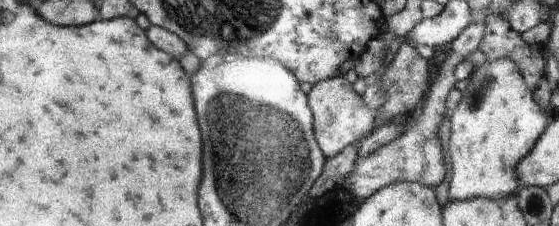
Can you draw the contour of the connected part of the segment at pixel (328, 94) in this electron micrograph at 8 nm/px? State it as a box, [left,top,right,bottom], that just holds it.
[307,75,376,159]

